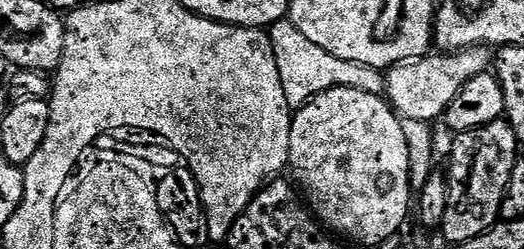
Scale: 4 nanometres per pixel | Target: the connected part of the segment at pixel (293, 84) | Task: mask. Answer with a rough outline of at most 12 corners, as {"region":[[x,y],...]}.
{"region":[[276,25],[280,89],[302,108],[337,87],[383,90],[379,68],[340,61]]}

